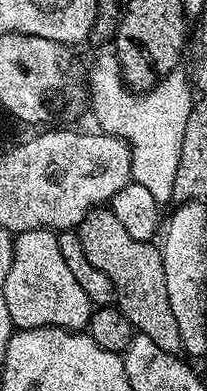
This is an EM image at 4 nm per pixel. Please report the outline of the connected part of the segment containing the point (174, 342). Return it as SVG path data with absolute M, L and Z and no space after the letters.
M109 206L94 208L83 218L76 229L84 258L104 270L112 278L112 286L117 296L117 308L132 322L135 333L152 338L160 350L173 356L182 352L180 330L176 327L176 317L172 315L172 302L168 302L168 281L164 278L162 249L157 243L137 240L128 235L128 229L112 214Z

